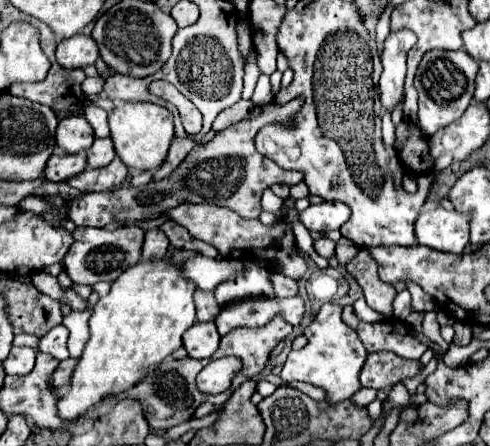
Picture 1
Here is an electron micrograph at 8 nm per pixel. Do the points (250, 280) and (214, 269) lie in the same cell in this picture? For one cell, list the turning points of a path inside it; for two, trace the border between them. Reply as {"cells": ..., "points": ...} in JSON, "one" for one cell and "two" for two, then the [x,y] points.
{"cells":"two","points":[[214,293],[214,290],[222,282],[227,282],[245,271],[245,261]]}

